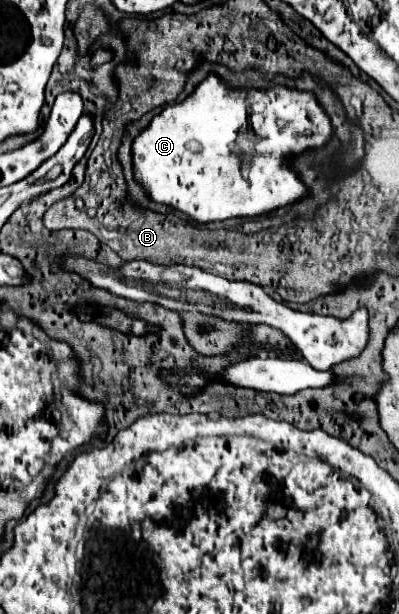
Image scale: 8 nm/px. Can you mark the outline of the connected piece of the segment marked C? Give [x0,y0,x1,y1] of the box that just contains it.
[133,74,333,224]

